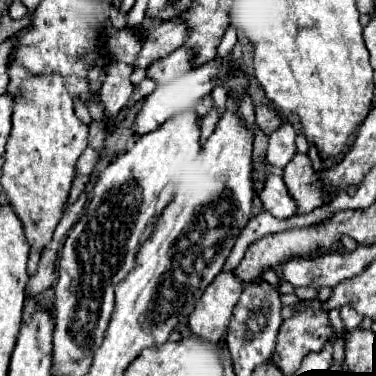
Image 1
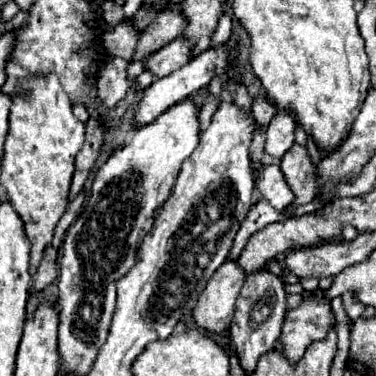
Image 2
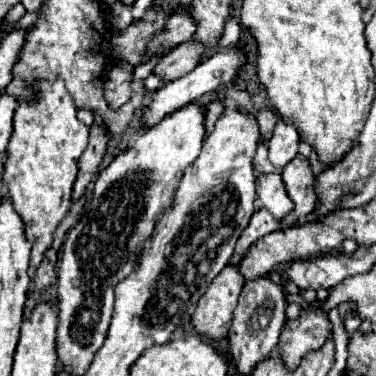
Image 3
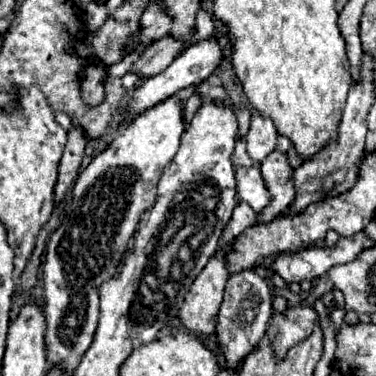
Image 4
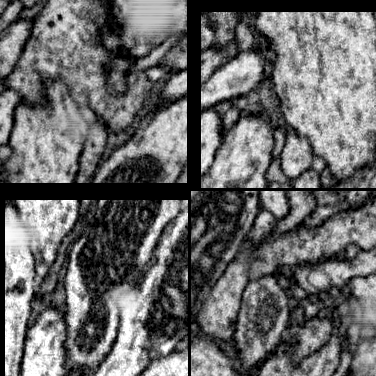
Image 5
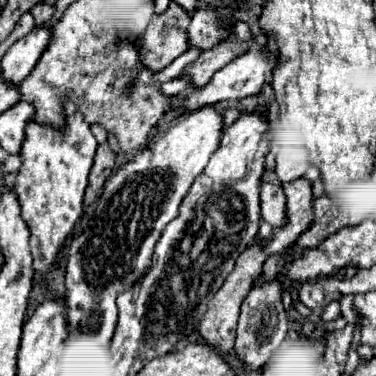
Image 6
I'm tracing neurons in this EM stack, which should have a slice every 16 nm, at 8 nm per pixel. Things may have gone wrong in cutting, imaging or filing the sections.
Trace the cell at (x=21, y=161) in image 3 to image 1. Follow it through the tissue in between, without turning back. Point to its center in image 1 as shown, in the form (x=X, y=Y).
(x=40, y=161)

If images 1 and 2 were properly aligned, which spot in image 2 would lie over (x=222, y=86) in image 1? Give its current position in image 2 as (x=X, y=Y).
(x=217, y=78)

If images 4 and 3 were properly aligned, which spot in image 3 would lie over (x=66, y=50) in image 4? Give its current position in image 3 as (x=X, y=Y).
(x=93, y=48)

